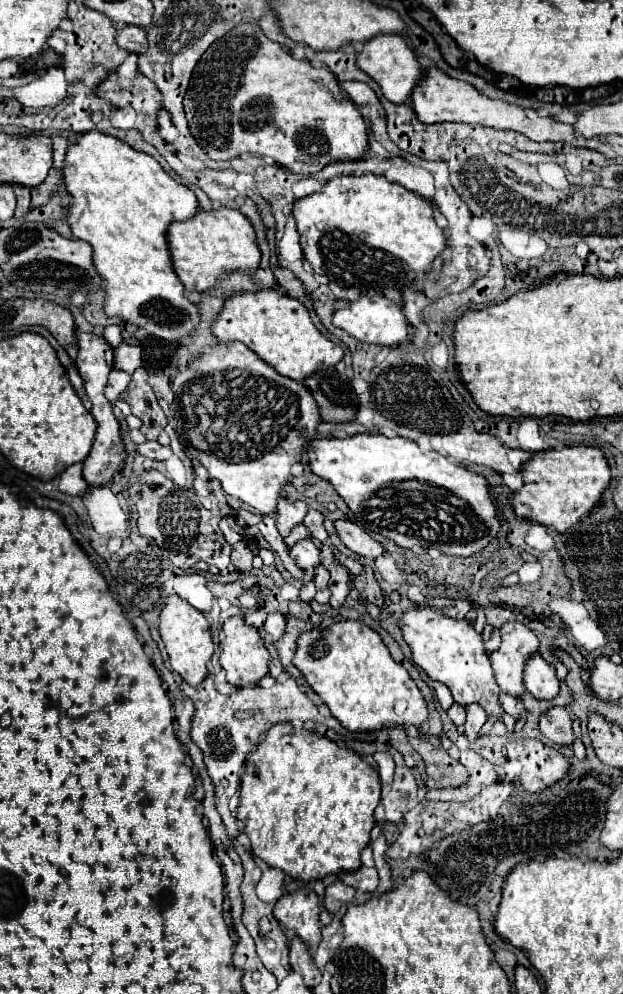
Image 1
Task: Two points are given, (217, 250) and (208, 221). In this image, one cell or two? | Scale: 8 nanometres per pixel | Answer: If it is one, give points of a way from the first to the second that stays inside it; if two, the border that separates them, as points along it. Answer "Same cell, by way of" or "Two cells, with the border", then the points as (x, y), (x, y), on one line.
Same cell, by way of (214, 235)

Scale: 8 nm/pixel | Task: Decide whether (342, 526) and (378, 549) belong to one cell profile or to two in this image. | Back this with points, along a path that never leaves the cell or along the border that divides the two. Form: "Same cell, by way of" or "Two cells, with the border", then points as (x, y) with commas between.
Same cell, by way of (355, 532)

